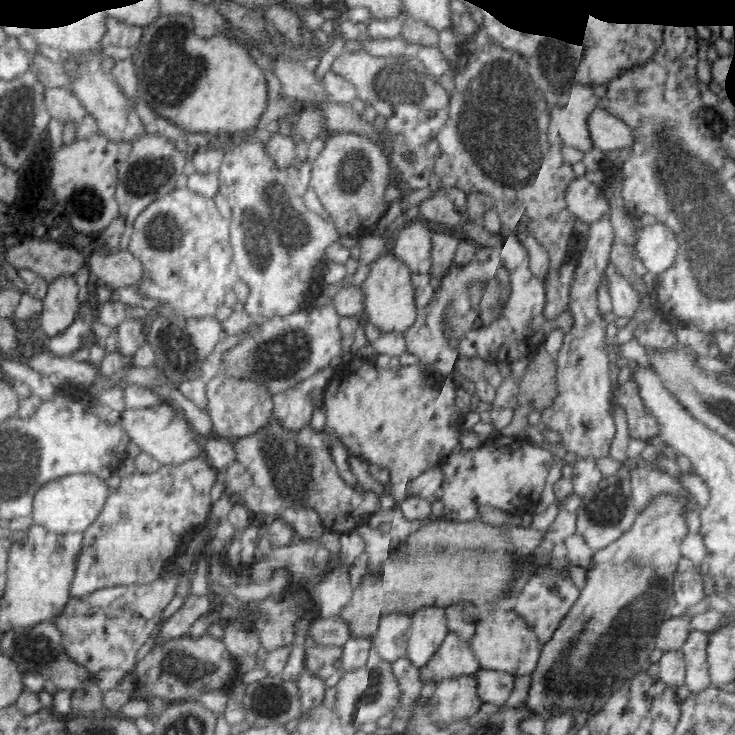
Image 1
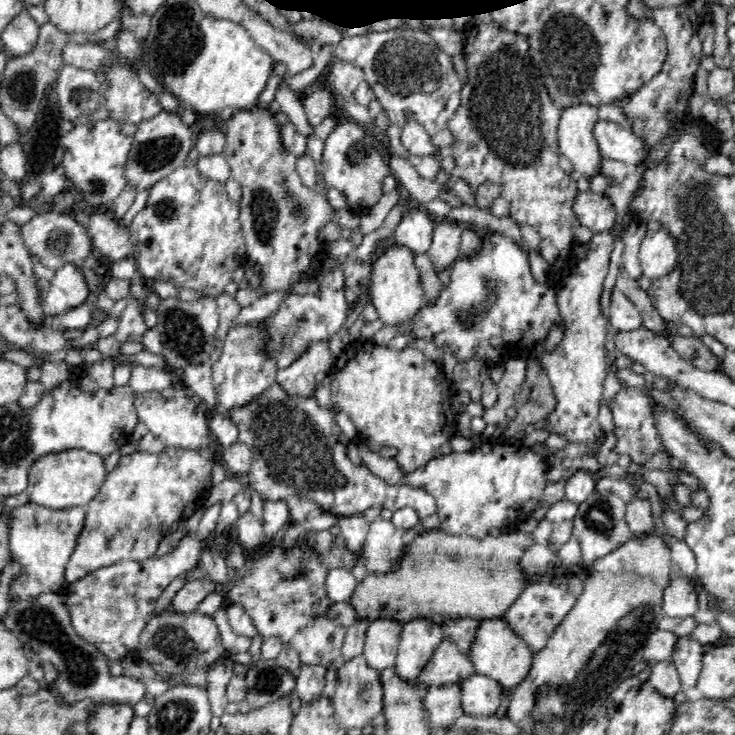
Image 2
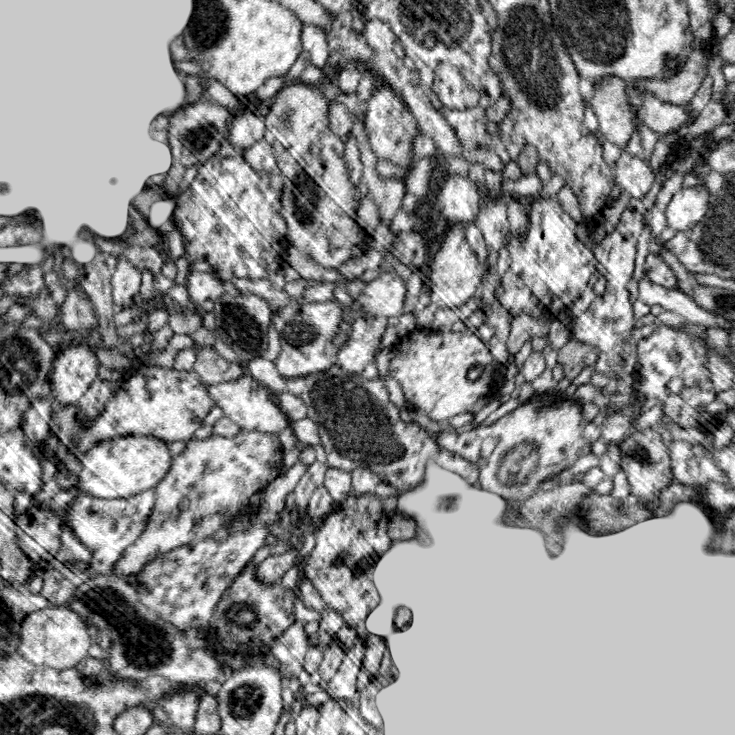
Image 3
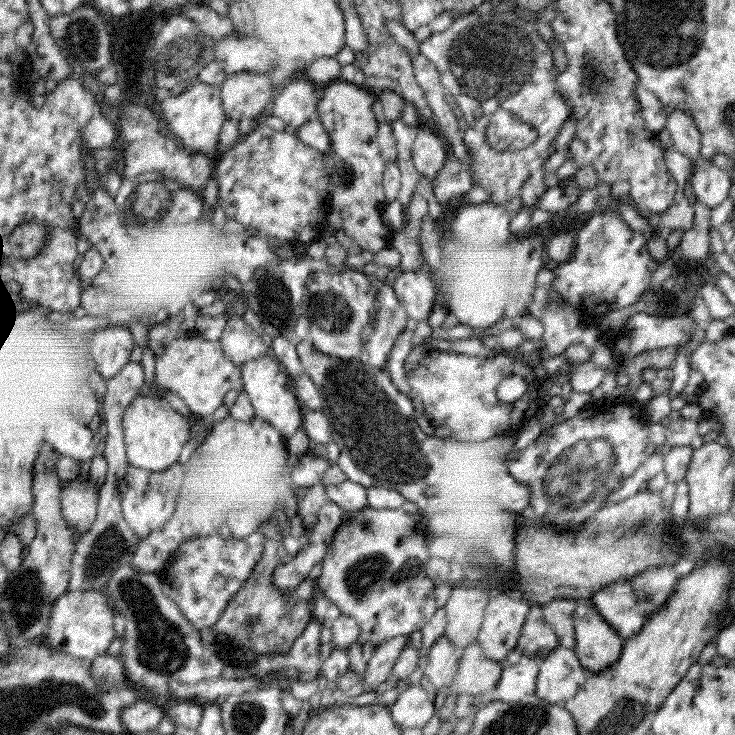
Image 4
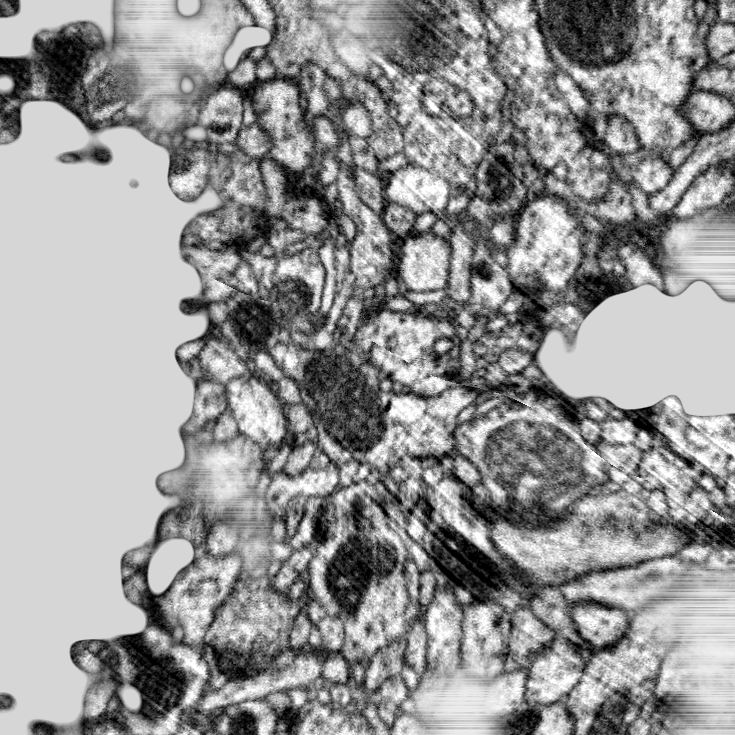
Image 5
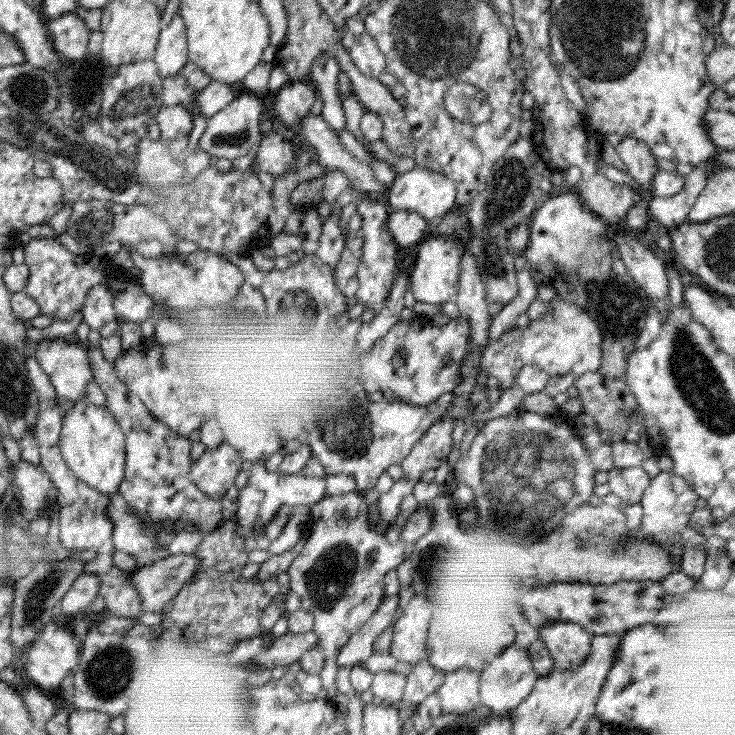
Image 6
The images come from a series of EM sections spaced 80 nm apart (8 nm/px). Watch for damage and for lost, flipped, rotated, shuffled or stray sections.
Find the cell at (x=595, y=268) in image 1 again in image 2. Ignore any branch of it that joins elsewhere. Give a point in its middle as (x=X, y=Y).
(x=577, y=368)

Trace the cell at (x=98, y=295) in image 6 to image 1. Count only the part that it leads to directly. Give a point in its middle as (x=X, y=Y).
(x=60, y=306)

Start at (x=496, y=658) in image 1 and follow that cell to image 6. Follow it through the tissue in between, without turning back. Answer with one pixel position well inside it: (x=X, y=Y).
(x=570, y=645)

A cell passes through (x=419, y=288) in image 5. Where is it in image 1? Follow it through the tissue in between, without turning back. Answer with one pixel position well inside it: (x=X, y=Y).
(x=390, y=300)

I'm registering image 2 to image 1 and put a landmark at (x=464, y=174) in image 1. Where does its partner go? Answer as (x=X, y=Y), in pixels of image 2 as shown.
(x=471, y=158)

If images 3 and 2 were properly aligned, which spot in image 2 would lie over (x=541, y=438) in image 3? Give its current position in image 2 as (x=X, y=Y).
(x=501, y=483)

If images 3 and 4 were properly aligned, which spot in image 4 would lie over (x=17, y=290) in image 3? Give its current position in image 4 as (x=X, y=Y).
(x=43, y=279)

